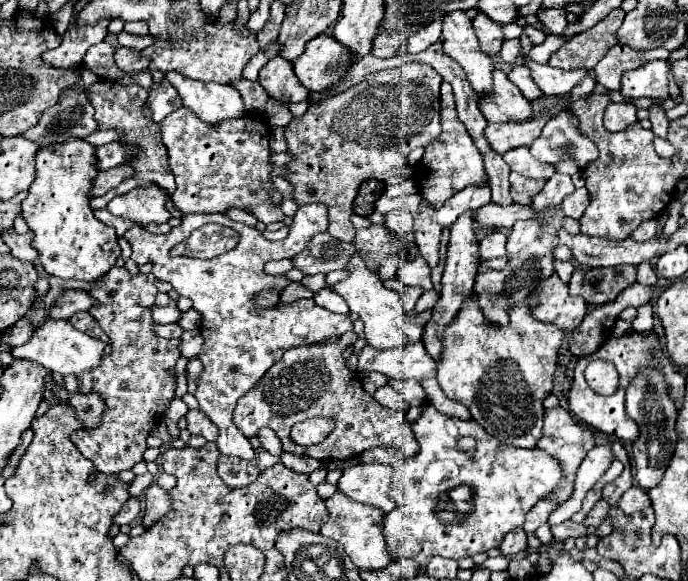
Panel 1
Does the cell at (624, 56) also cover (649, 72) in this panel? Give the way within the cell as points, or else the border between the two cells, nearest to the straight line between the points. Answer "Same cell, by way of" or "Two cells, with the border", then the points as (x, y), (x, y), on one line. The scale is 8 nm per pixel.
Two cells, with the border (619, 91), (622, 75), (624, 75), (626, 71), (638, 69), (640, 65), (642, 65), (643, 63), (649, 63), (650, 61), (668, 61)

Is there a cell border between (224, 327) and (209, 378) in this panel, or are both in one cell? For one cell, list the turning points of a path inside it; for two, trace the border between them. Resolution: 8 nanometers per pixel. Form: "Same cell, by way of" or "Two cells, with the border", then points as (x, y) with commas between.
Same cell, by way of (215, 357)

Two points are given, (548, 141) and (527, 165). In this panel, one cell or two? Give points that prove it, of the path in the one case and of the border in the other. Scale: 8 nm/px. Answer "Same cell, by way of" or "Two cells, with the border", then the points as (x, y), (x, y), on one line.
Two cells, with the border (529, 147), (534, 159), (553, 165), (555, 172)

